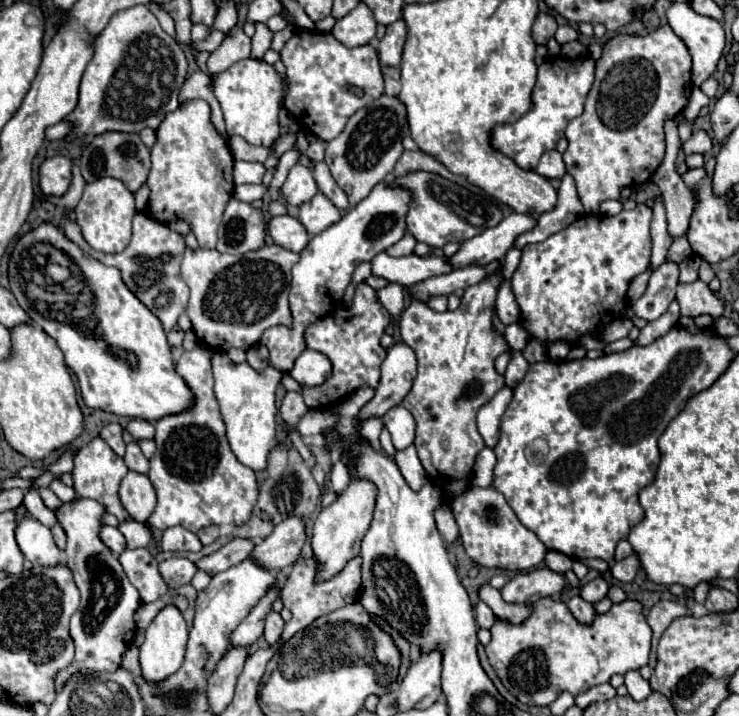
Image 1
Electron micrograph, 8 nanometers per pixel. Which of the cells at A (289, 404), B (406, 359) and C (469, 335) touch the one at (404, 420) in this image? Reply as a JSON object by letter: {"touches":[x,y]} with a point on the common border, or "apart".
{"A":"apart","B":{"touches":[390,408]},"C":{"touches":[413,420]}}

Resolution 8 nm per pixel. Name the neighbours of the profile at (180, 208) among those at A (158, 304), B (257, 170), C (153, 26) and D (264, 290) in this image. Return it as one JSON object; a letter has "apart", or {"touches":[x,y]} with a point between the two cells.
{"A":{"touches":[155,220]},"B":{"touches":[232,173]},"C":{"touches":[165,114]},"D":{"touches":[207,248]}}

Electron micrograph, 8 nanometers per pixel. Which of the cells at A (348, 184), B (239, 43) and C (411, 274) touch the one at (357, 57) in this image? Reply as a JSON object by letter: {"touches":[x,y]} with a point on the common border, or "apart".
{"A":{"touches":[353,114]},"B":"apart","C":"apart"}

